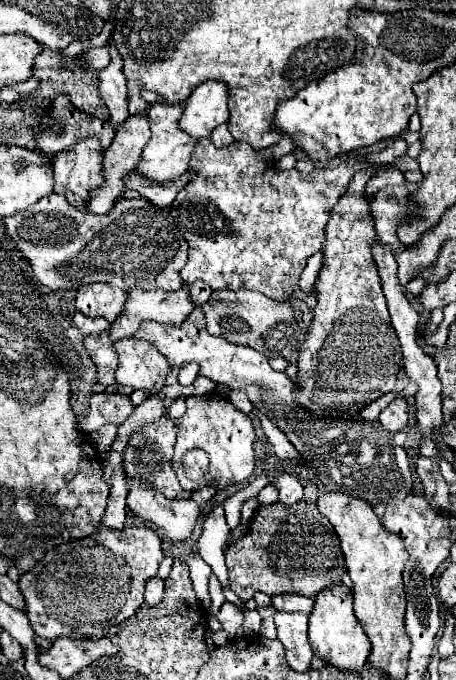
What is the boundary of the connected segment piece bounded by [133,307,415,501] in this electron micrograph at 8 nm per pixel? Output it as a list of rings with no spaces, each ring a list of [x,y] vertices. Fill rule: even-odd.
[[[193,309],[193,317],[181,325],[163,325],[157,321],[143,321],[135,339],[145,339],[153,343],[169,361],[171,367],[181,367],[183,363],[195,361],[199,365],[199,375],[205,375],[217,385],[229,389],[245,389],[251,403],[287,435],[287,439],[301,453],[305,465],[309,467],[311,479],[317,481],[329,493],[347,493],[365,501],[371,499],[399,499],[413,493],[413,469],[407,451],[393,441],[389,433],[377,421],[363,419],[317,419],[311,413],[299,409],[293,403],[295,383],[279,371],[273,371],[269,359],[259,355],[259,351],[247,345],[229,343],[221,335],[209,335],[205,329],[203,311]]]

